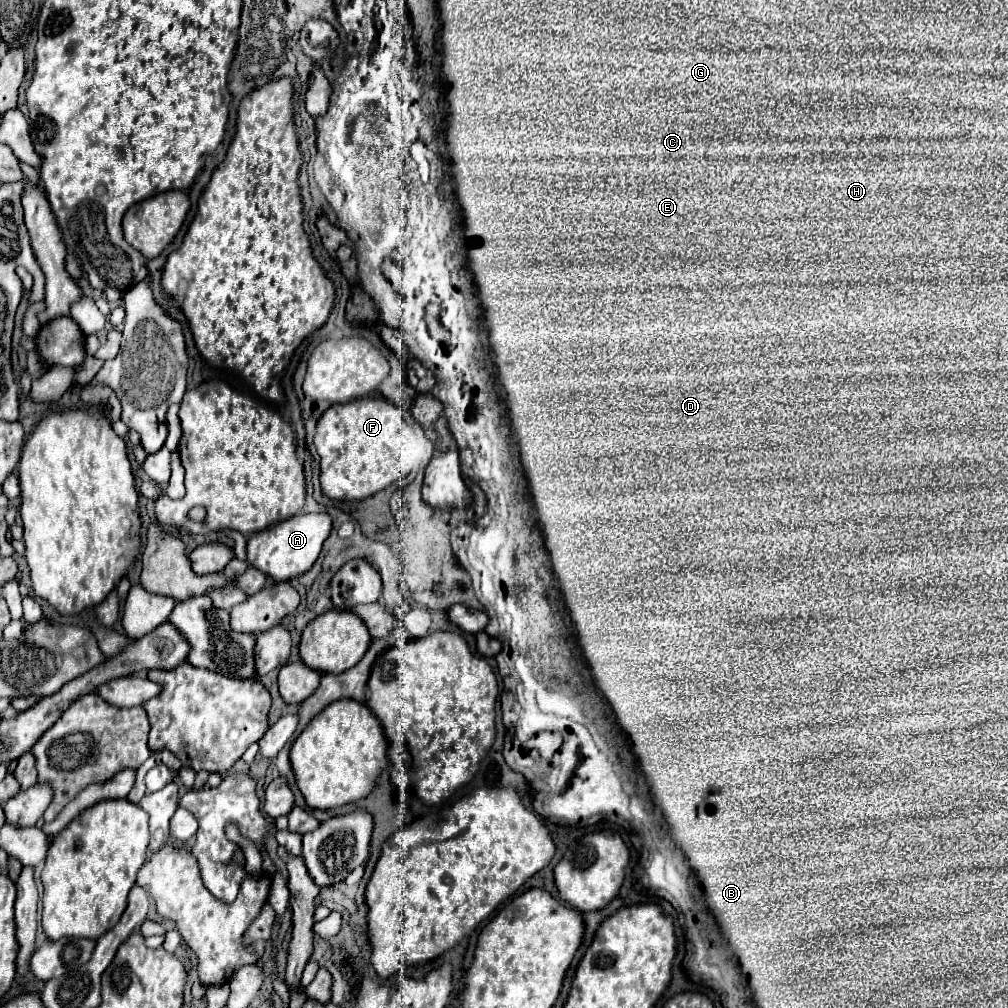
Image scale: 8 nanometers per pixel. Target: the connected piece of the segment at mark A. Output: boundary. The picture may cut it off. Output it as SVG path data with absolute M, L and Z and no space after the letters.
M310 513L310 515L296 515L286 521L280 521L260 533L254 533L248 539L246 553L248 563L260 569L264 575L272 577L274 581L288 581L306 573L318 559L322 551L322 543L330 535L332 519L328 513Z

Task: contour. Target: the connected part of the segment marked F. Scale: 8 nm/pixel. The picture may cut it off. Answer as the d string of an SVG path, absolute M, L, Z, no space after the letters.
M356 399L344 405L332 405L324 411L324 415L318 419L314 445L320 455L320 485L322 493L328 499L338 501L354 501L354 499L366 499L378 491L384 491L388 485L396 483L398 479L406 477L414 467L420 465L422 455L426 449L430 449L430 441L422 435L418 435L402 417L402 409L390 403L388 399Z

